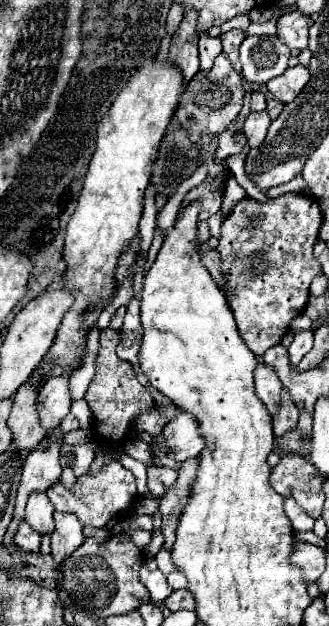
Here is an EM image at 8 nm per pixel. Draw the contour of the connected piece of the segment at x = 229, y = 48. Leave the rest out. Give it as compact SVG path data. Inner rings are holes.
M232 29L232 31L228 31L228 33L222 33L220 39L222 39L222 45L224 45L224 53L228 55L232 67L240 73L240 71L242 71L242 65L240 65L240 59L238 59L238 47L240 47L240 43L244 41L244 31Z

